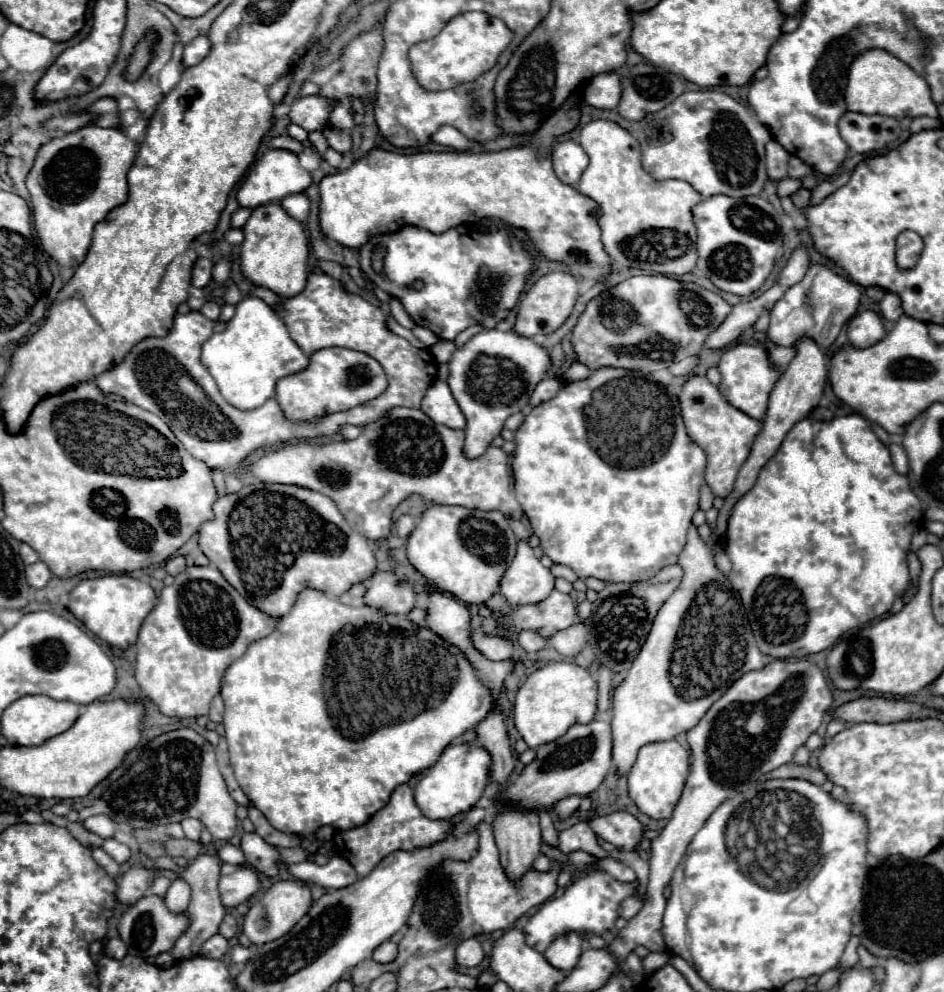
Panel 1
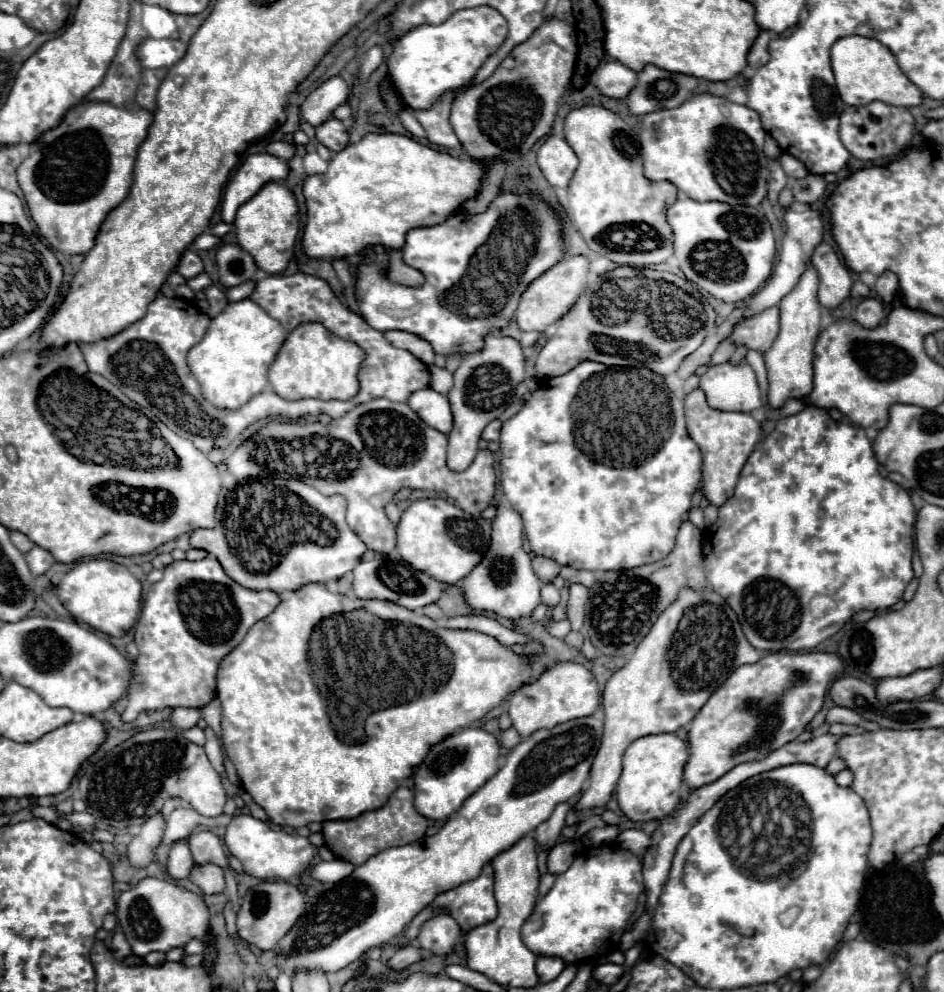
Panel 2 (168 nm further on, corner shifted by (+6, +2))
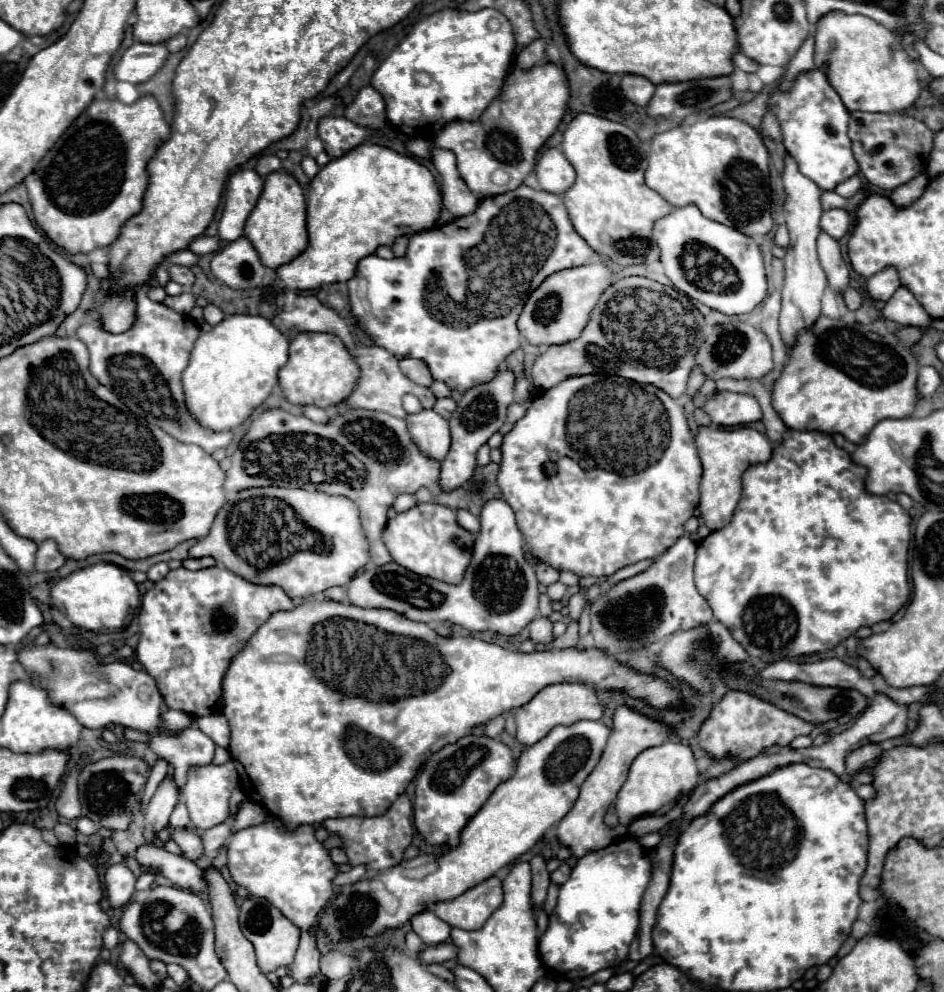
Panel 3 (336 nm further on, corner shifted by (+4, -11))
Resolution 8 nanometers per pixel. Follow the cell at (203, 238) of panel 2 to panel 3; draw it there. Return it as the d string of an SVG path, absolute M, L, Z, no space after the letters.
M177 250L177 252L171 252L163 258L165 264L181 264L181 266L193 266L197 264L197 256L189 250Z

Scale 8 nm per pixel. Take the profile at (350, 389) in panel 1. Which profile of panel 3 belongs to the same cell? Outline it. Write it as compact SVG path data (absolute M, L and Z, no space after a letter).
M301 332L289 344L289 360L279 370L279 386L285 398L297 406L313 404L319 408L335 406L345 400L359 378L359 366L335 334Z

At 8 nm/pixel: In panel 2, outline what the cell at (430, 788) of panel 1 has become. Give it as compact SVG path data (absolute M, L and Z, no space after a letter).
M469 727L463 729L463 733L449 735L429 751L427 759L415 771L415 809L427 819L447 819L461 809L467 797L497 773L497 757L499 743L483 729Z

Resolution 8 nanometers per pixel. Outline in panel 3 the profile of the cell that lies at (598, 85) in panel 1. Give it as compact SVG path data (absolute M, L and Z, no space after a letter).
M625 74L623 80L621 80L621 90L623 90L625 98L629 98L633 104L647 106L649 100L655 94L655 84L649 82L647 78L643 78L643 76Z

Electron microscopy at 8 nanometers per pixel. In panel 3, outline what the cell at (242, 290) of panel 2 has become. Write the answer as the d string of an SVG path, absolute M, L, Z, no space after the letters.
M207 304L207 306L203 308L203 314L205 314L205 322L211 324L211 326L219 324L219 322L225 318L225 314L223 314L217 306L213 306L213 304Z

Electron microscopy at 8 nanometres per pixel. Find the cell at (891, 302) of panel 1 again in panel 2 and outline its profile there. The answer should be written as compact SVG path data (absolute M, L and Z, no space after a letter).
M885 271L877 283L875 283L875 293L879 295L881 301L885 301L887 305L891 305L895 301L895 295L897 295L897 289L899 289L899 283L897 283L897 275L891 273L891 271Z

